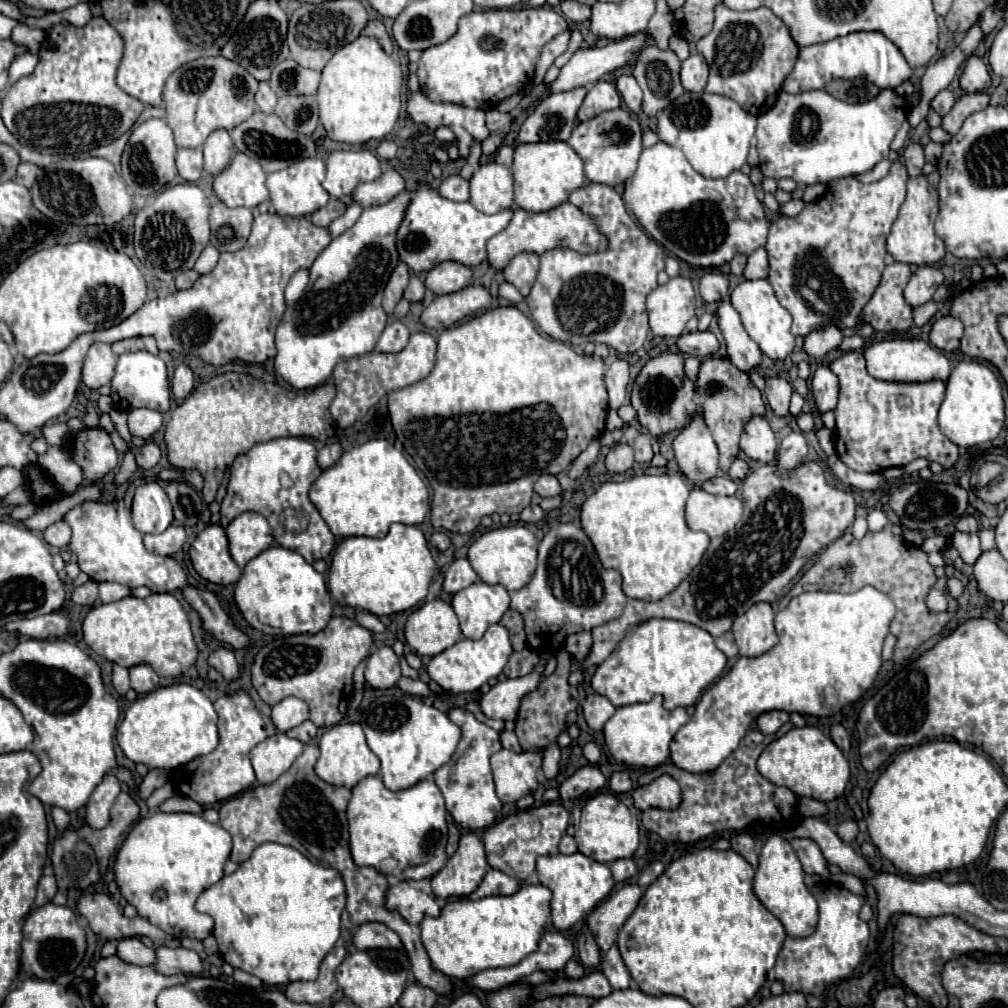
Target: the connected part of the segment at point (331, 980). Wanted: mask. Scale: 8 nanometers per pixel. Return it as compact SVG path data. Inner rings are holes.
M336 946L328 952L328 956L322 960L320 976L314 982L290 982L286 986L286 996L292 1002L306 1002L306 1004L324 1004L332 1000L332 996L338 990L334 970L344 960L346 950L342 946Z

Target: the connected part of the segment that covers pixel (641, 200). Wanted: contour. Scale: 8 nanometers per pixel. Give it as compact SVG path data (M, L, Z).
M658 142L642 150L636 174L632 176L632 190L630 190L630 198L626 200L626 206L634 212L638 222L658 244L662 244L668 252L686 260L688 264L702 266L702 268L722 266L730 262L734 254L748 256L756 248L764 246L768 236L768 220L764 214L764 206L756 198L754 186L746 174L736 170L728 178L708 180L690 166L682 150L664 142Z

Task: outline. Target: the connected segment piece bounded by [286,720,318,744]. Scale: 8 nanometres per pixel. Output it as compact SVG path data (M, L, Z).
M306 720L304 724L300 724L300 726L292 728L292 730L288 730L286 734L292 736L292 738L296 738L296 740L300 740L300 742L304 742L304 744L308 744L308 742L314 740L316 732L318 732L318 728L316 728L310 720Z

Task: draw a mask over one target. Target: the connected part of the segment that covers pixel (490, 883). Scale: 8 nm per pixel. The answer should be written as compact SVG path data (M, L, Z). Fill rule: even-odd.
M490 868L482 880L482 884L476 888L476 892L472 892L468 898L472 900L478 900L478 898L484 898L484 896L498 896L498 894L504 894L504 896L510 896L514 894L516 890L520 888L520 882L514 880L512 876L500 872L500 870L494 870Z

